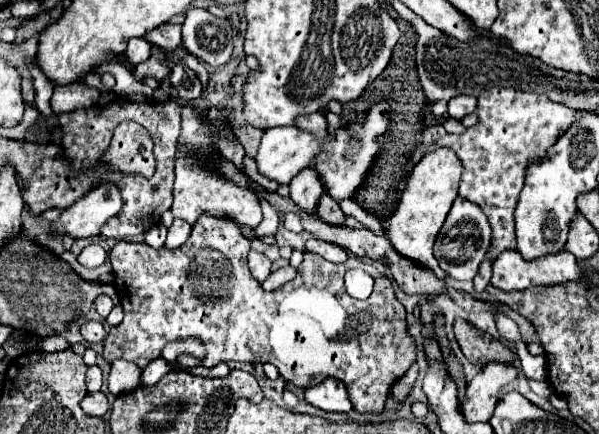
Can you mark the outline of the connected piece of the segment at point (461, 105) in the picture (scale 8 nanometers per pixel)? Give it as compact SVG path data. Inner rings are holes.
M458 95L448 101L448 115L452 119L462 119L462 117L474 113L476 103L478 103L478 99L472 95Z

